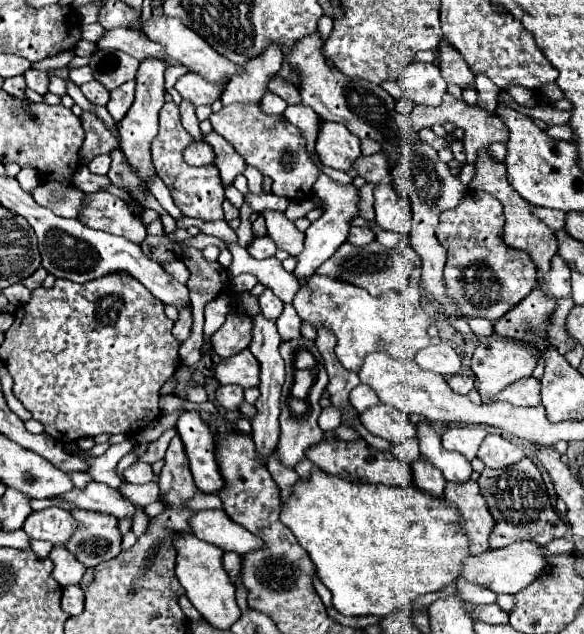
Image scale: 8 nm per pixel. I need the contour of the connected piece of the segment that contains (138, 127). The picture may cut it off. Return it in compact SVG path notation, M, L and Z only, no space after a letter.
M145 59L145 61L141 61L139 71L137 71L135 101L133 101L131 109L127 111L127 115L123 117L123 121L117 123L117 131L119 131L119 137L121 137L119 149L121 149L127 165L141 179L141 189L143 191L149 191L149 183L151 183L151 179L155 175L155 167L151 163L151 141L157 135L157 129L159 129L157 115L159 115L159 109L165 103L165 99L163 99L163 95L165 95L163 73L165 73L165 63L163 61L159 61L159 59Z

